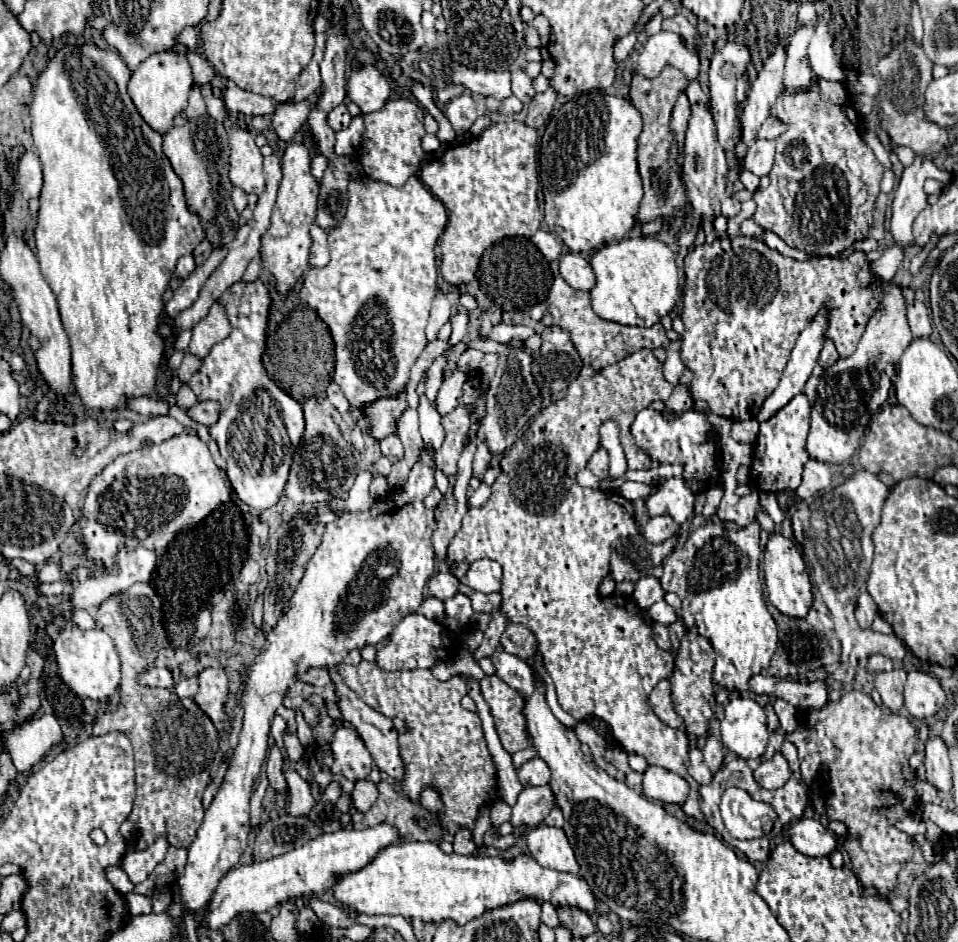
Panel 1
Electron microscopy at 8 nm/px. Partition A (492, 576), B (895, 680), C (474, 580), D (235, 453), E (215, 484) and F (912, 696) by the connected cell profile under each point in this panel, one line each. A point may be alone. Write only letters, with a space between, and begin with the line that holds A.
A C
B
D
E
F

